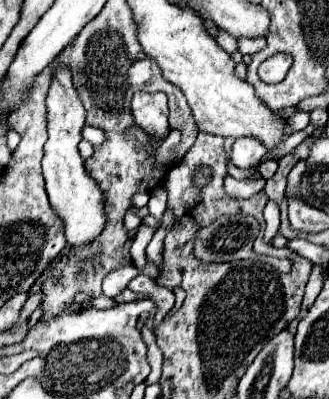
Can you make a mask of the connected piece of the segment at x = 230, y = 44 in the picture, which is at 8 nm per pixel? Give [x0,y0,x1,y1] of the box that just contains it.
[216,30,236,54]

